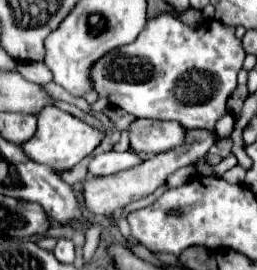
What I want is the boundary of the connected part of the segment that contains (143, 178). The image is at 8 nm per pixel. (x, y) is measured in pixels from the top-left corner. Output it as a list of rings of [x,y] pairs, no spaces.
[[[189,130],[187,132],[187,142],[183,146],[175,148],[175,150],[155,154],[155,156],[147,158],[143,164],[139,164],[139,166],[135,166],[131,170],[123,170],[123,172],[117,172],[117,174],[111,174],[111,176],[95,176],[95,178],[89,178],[89,180],[83,180],[85,208],[91,214],[97,214],[97,216],[109,216],[109,214],[121,212],[129,202],[145,198],[151,192],[155,192],[161,184],[165,184],[167,176],[171,172],[175,172],[177,168],[193,164],[197,158],[205,156],[207,150],[213,144],[213,138],[215,138],[215,134],[211,134],[207,130]]]

